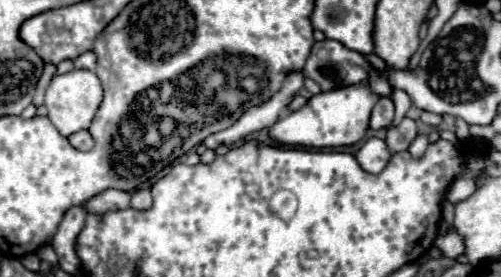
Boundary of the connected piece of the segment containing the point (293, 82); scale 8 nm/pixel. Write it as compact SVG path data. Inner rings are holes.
M292 72L284 78L284 84L280 86L280 90L268 98L264 104L258 104L256 108L246 110L232 126L228 126L226 130L220 130L216 134L210 134L203 141L206 148L218 148L220 144L226 146L234 146L236 142L242 142L246 136L250 136L252 132L270 128L282 112L288 110L290 102L294 100L294 96L298 94L298 90L304 86L304 76L302 72Z

